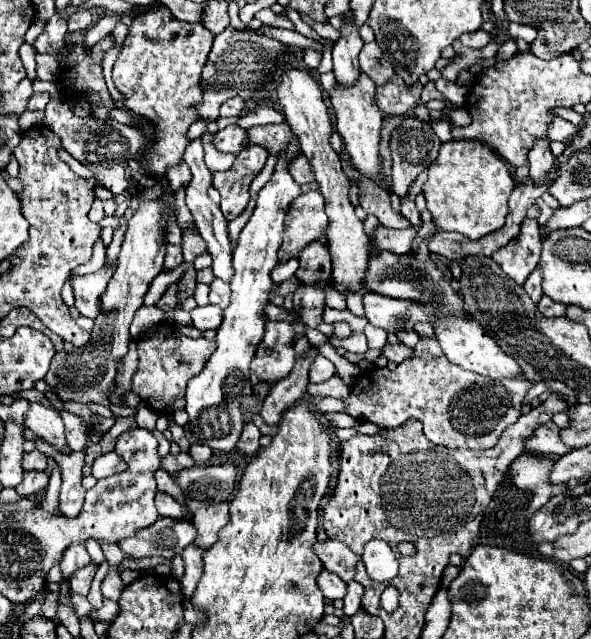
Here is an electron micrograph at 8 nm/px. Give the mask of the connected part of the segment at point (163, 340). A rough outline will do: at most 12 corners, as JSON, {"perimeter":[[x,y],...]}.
{"perimeter":[[173,324],[139,338],[131,392],[157,414],[185,408],[215,352]]}

